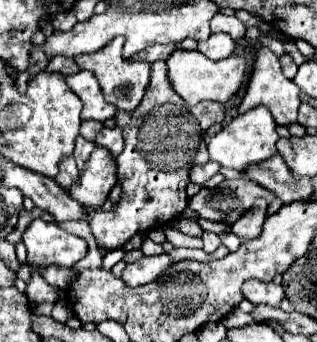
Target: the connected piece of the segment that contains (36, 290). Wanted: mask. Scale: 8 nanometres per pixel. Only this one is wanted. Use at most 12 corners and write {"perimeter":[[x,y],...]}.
{"perimeter":[[35,271],[27,283],[31,303],[57,301],[57,291]]}

